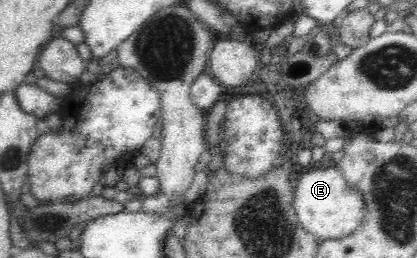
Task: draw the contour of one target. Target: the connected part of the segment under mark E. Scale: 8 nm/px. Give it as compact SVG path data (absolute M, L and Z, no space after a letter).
M334 165L305 172L294 188L293 204L303 228L317 241L340 239L353 234L368 215L366 202L359 189L347 184Z

